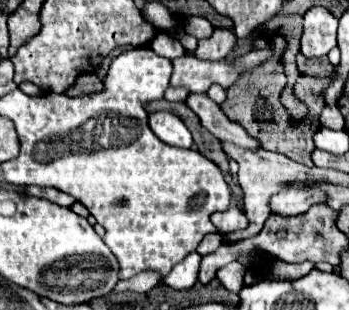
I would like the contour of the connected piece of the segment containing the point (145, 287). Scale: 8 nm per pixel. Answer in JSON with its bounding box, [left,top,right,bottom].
[113,270,160,293]

